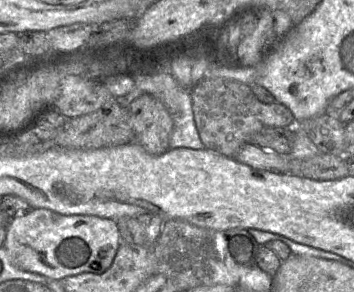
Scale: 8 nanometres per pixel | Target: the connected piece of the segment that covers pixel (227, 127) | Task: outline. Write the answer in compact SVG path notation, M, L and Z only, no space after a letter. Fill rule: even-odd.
M203 78L191 90L195 126L203 146L235 158L252 135L263 130L283 132L295 122L293 113L280 103L264 103L253 94L250 85L223 79Z

